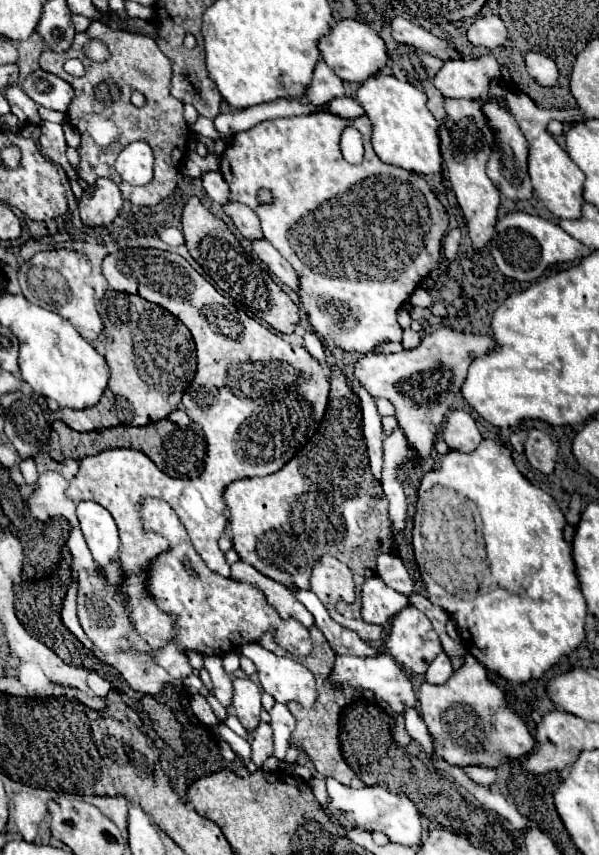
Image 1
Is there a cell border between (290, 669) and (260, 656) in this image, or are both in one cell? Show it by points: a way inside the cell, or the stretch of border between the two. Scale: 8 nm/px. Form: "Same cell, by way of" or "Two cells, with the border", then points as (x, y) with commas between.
Same cell, by way of (272, 670)

